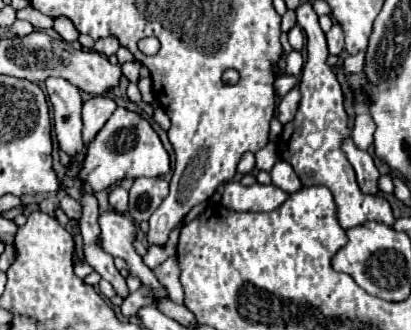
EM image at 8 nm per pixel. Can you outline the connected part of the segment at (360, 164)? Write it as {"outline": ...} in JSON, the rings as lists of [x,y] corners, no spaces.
{"outline":[[[347,138],[343,142],[343,152],[347,154],[355,174],[357,174],[357,184],[365,194],[379,194],[379,170],[373,162],[373,158],[369,156],[369,152],[359,150],[351,138]]]}

